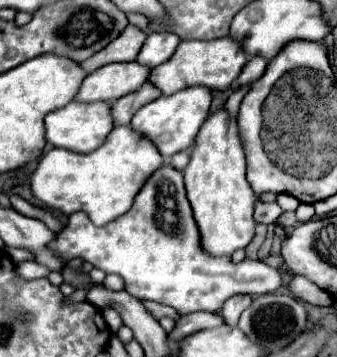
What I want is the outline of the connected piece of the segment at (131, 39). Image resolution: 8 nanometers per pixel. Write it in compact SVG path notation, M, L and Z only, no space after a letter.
M129 24L125 28L125 32L121 32L121 36L117 40L113 40L113 44L107 44L101 52L97 52L89 60L85 60L83 68L87 72L93 72L111 62L133 62L141 50L145 38L147 38L147 34L143 30Z

